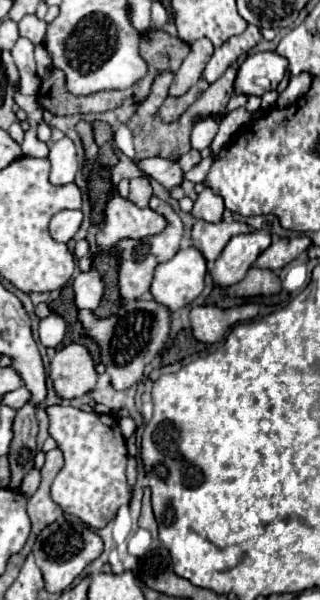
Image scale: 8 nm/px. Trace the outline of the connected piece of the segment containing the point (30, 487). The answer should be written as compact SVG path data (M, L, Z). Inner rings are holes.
M32 469L32 471L24 477L22 487L20 487L20 493L22 493L26 499L30 499L30 497L36 493L38 485L40 485L40 471L38 471L38 469Z

